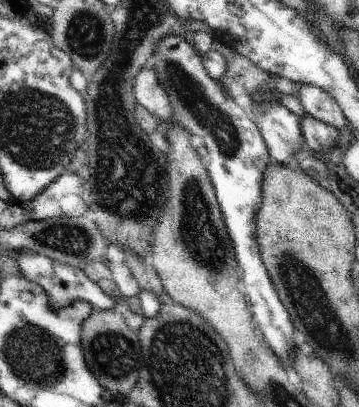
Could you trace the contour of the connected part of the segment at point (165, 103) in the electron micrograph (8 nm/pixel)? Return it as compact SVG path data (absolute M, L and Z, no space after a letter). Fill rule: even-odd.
M144 67L138 75L136 75L133 85L135 101L142 105L144 109L148 109L159 123L172 123L172 107L168 100L168 95L164 87L160 85L156 73Z

